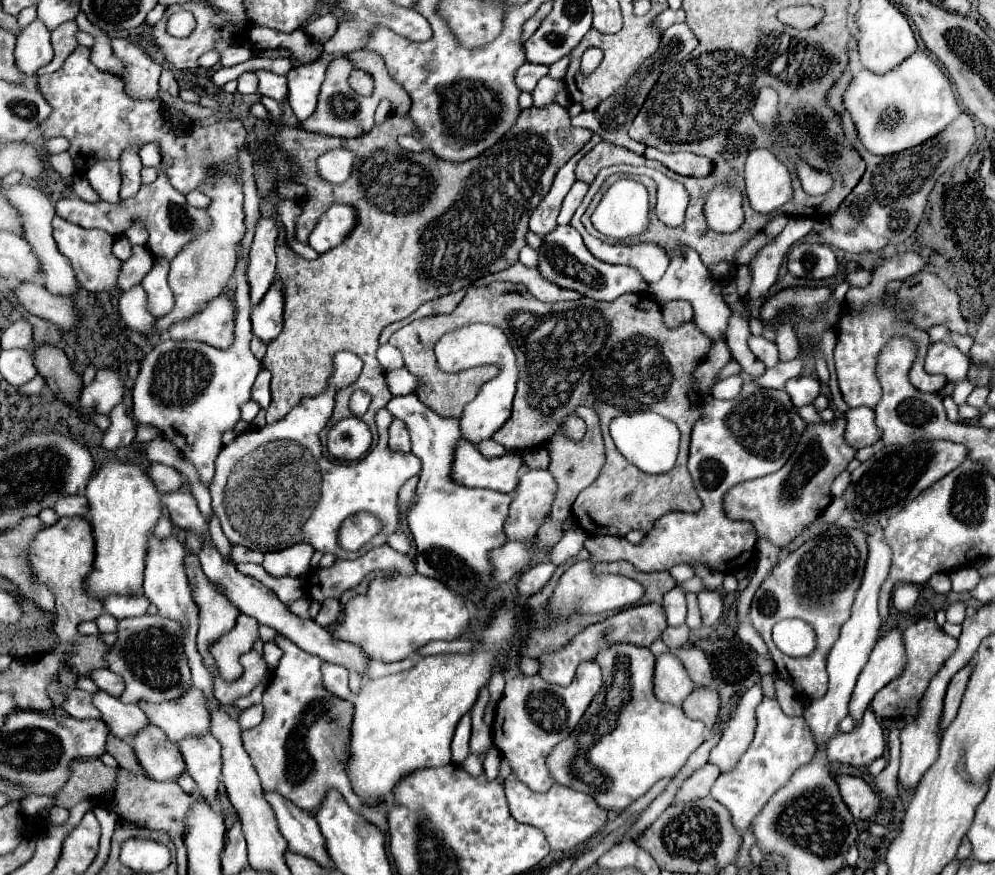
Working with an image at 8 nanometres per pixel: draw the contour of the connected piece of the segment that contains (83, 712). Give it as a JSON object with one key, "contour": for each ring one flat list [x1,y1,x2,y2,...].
{"contour":[[71,691,61,709,65,709,75,719,99,719,99,711,95,711,91,703,91,693,85,691]]}

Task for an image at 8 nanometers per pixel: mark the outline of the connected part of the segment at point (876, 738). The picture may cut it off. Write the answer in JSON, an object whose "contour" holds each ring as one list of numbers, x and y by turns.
{"contour":[[871,709,863,713,859,727,849,733,839,733,827,743,827,757,831,763,849,763,855,767,869,765,885,751,883,729]]}

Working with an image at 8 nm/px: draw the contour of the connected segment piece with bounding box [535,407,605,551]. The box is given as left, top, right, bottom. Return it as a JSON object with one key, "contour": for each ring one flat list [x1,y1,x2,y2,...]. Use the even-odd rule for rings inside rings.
{"contour":[[579,407,579,417,583,417,583,421,587,423,587,433,579,443,567,443,567,441,555,441,555,439,547,439,545,449,551,455,551,465,549,471,553,473,553,477,559,483,559,493,557,499,553,503,553,511,551,517,544,526,538,529,536,534,536,545,538,549,544,551,549,550,561,539,563,535,562,523,571,515,571,505,575,503,577,495,593,483,593,479,599,475,603,463,605,463,605,445,603,445,603,437,601,437,601,427,599,427,599,419,595,415,595,411,591,407]]}

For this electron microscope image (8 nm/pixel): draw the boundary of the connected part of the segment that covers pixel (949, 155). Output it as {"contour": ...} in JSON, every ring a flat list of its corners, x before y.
{"contour":[[961,115,955,123,951,123,951,127,939,133,939,137,933,137,929,139,929,143,917,145,903,153,877,157,859,143,859,153,867,163,867,171,859,185,841,203,841,207,831,213,831,225,829,229,819,233,819,239,849,253,879,251,889,243,903,243,909,235,913,235,915,227,919,225,927,205,927,197,935,187,937,179,949,167,963,163,963,159,971,155,975,141,977,137,973,119,969,115]]}

